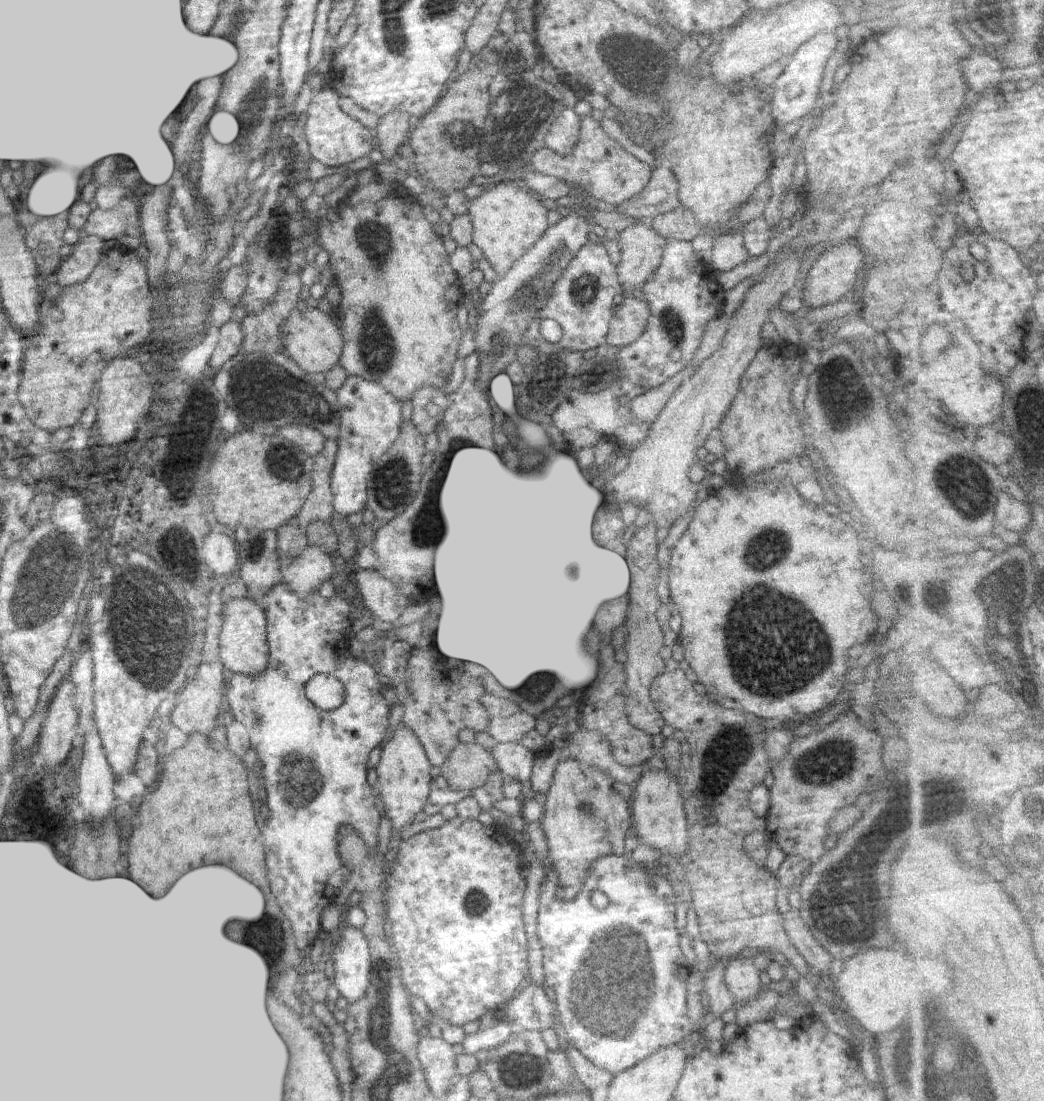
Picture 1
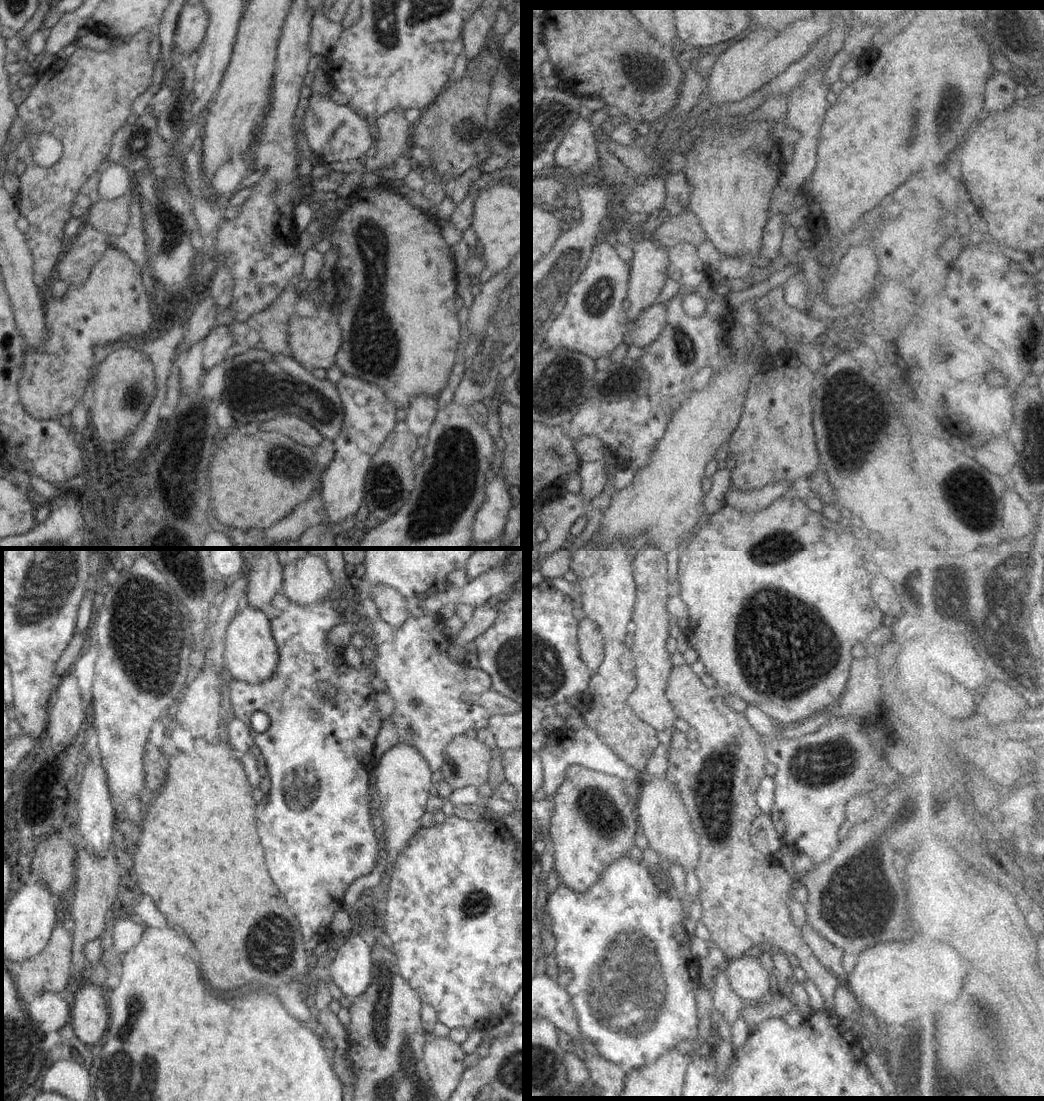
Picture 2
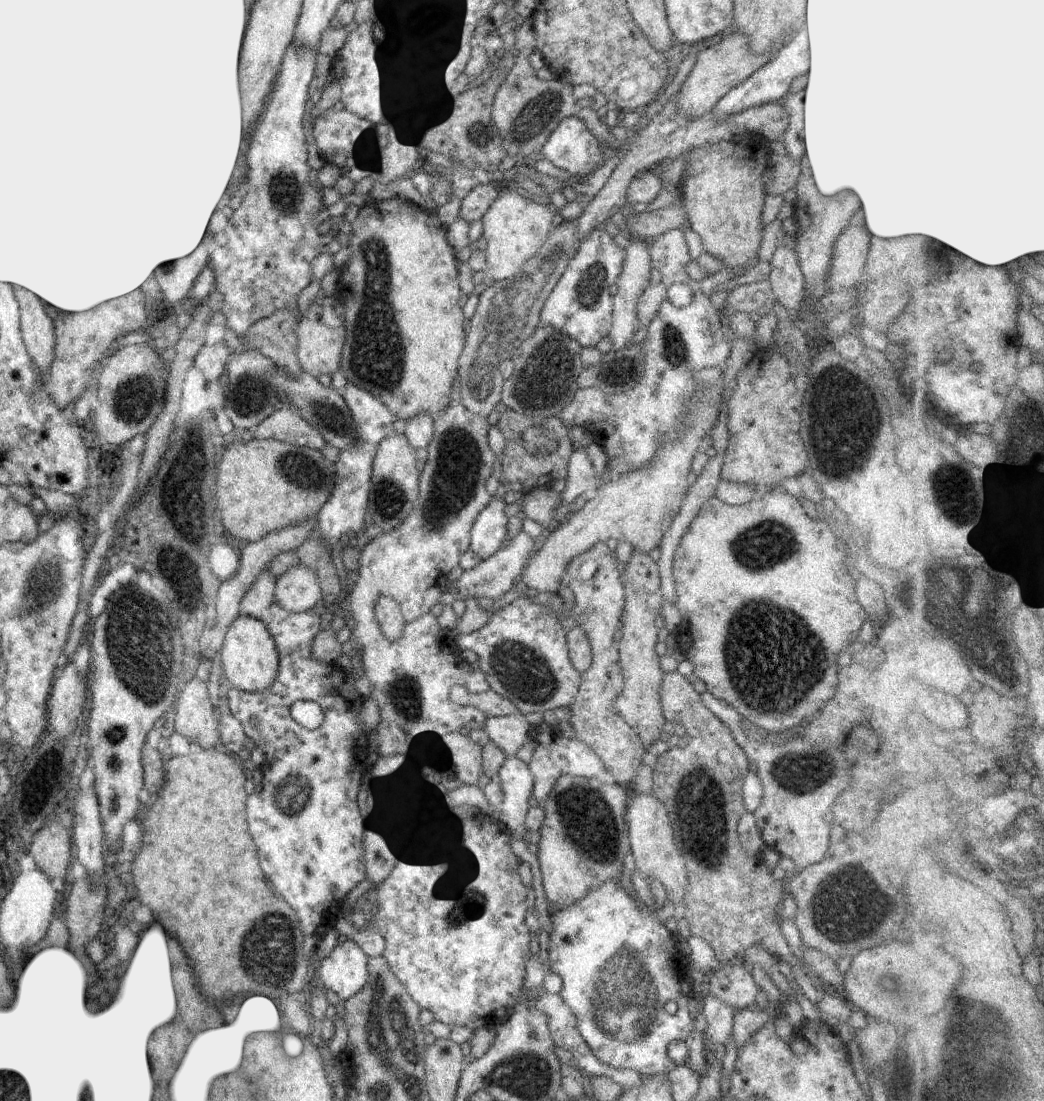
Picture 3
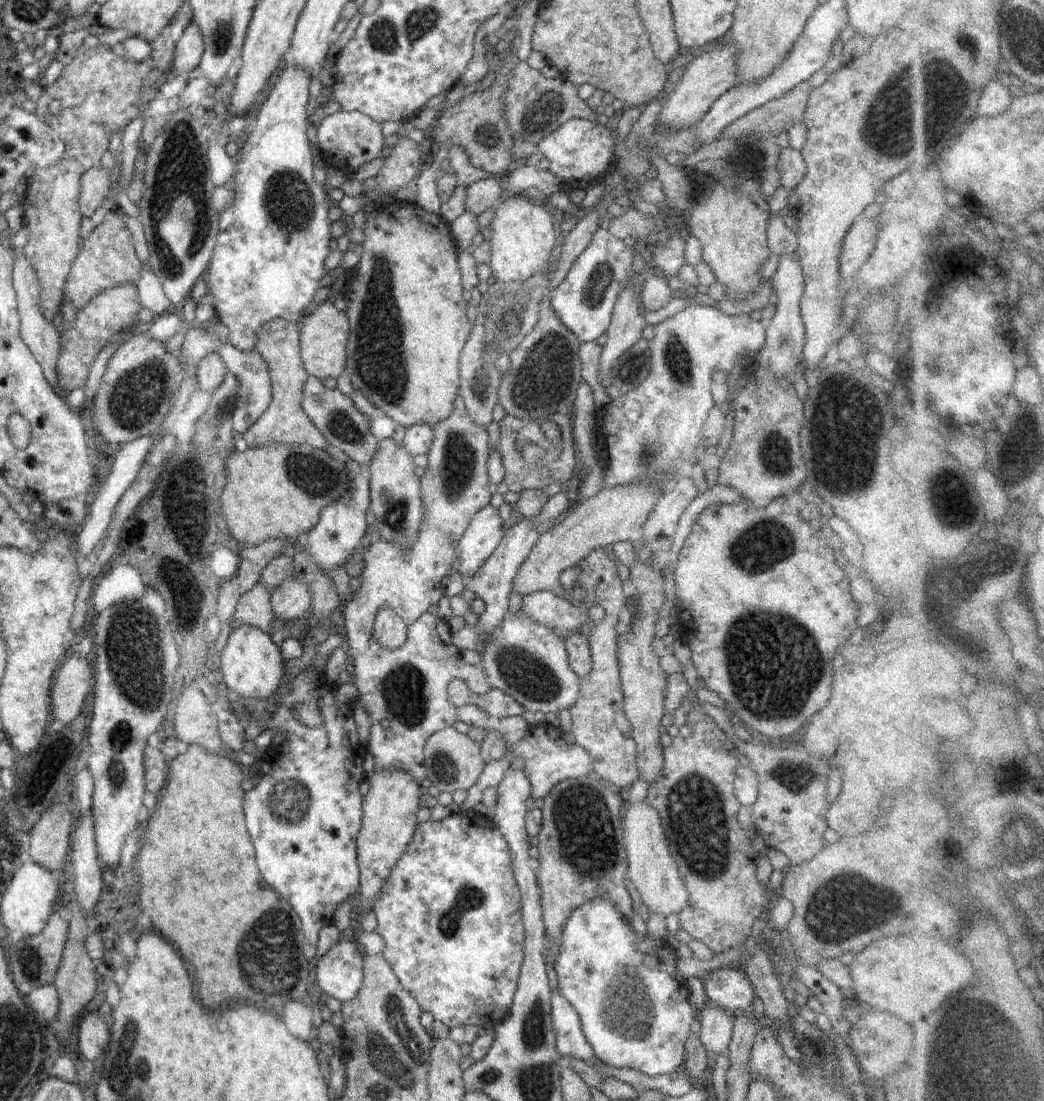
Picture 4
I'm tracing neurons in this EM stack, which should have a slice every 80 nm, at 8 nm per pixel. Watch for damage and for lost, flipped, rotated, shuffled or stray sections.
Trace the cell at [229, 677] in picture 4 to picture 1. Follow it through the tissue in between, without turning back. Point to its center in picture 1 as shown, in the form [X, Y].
[244, 649]

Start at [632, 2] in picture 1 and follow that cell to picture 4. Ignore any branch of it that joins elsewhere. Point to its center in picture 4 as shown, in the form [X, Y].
[653, 4]

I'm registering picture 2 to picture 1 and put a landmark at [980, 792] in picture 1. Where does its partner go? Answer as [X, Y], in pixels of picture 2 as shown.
[989, 787]

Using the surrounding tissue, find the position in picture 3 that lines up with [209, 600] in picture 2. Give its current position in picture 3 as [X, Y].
[205, 600]

